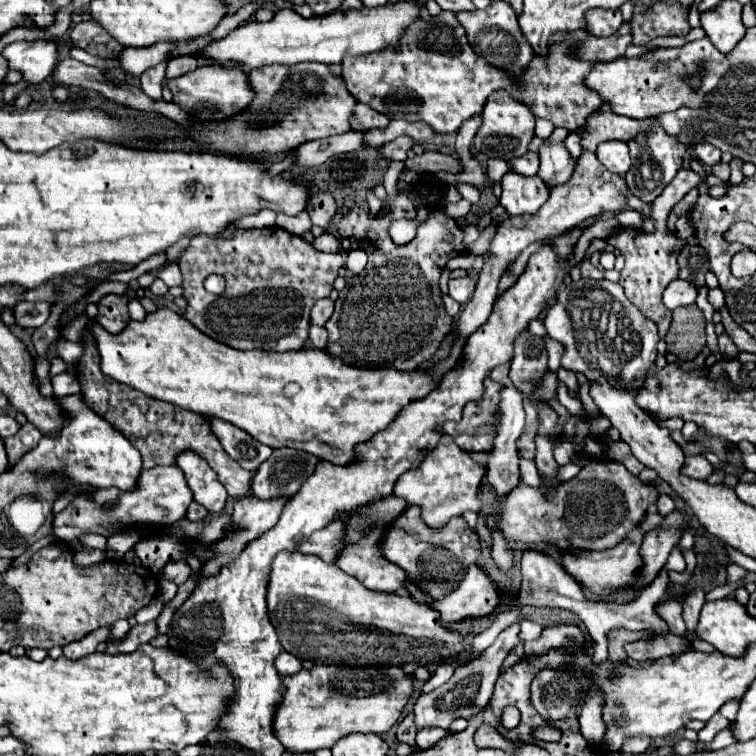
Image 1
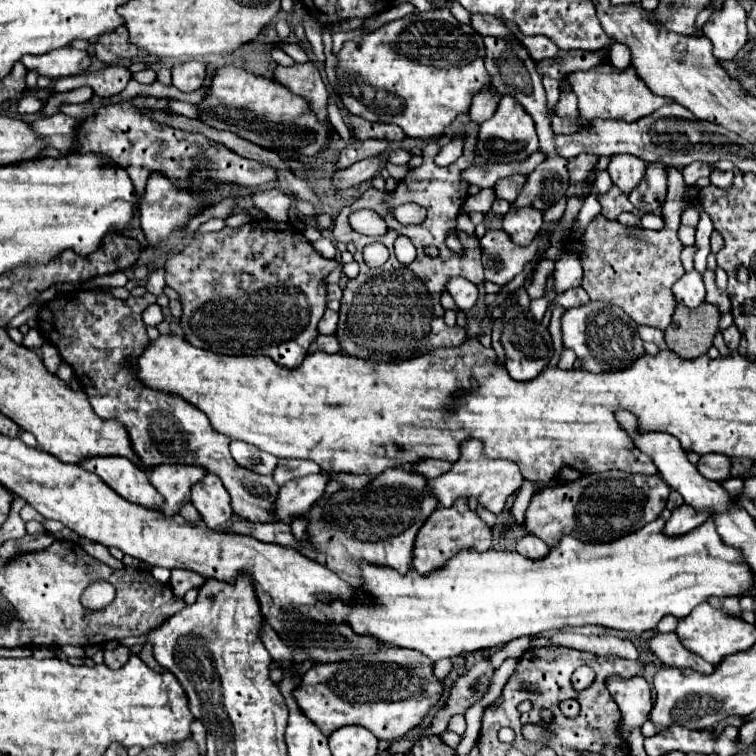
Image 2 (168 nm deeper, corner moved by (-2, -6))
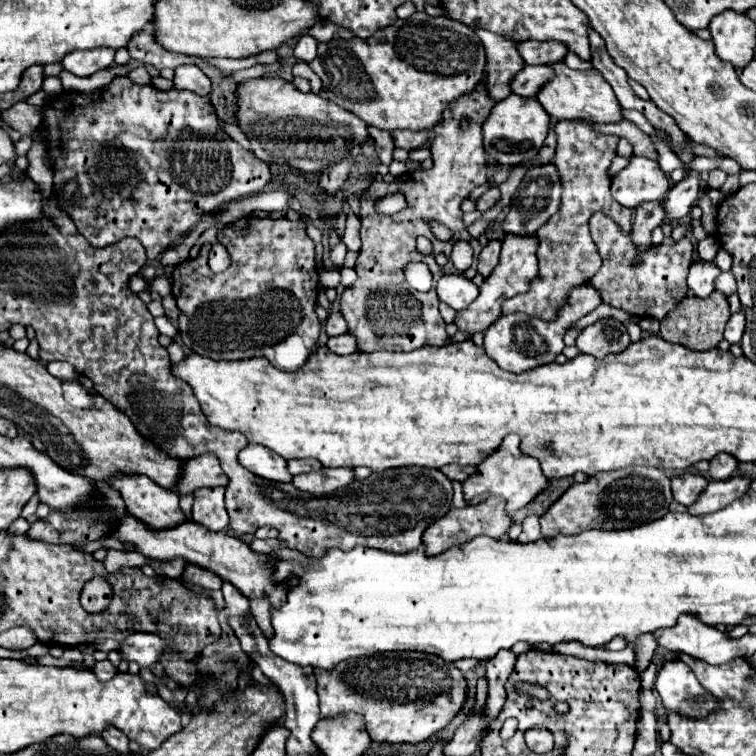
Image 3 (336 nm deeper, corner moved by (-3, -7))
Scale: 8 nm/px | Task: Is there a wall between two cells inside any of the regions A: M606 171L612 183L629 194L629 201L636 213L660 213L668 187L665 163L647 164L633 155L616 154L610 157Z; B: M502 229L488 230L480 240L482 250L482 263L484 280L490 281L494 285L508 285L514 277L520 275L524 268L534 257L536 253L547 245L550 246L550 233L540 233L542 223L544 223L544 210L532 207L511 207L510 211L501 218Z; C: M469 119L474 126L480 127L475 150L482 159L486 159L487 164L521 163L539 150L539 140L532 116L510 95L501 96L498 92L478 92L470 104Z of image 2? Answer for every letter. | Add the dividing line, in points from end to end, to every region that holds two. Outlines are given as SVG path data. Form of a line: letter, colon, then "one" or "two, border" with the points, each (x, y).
A: two, border (647, 164), (643, 177), (629, 194)
B: two, border (503, 228), (513, 242), (521, 245), (529, 243), (539, 231)
C: two, border (501, 96), (493, 113), (478, 126)

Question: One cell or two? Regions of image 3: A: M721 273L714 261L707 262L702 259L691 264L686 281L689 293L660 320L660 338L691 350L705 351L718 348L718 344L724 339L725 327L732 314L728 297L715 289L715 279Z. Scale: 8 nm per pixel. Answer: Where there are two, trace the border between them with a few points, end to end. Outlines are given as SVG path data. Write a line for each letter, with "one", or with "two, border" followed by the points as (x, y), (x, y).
A: two, border (715, 290), (704, 297), (698, 297), (689, 292)

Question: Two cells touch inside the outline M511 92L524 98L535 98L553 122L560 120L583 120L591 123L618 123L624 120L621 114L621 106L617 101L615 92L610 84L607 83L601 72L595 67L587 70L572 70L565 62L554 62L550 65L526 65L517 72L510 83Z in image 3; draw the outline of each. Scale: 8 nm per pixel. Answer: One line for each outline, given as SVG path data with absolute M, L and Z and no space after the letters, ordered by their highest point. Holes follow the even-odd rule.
M563 61L554 62L550 64L550 67L553 69L553 76L545 81L534 98L553 119L553 122L583 120L591 123L618 123L624 120L621 114L622 108L613 88L595 67L582 72L572 70Z
M526 65L511 80L511 92L524 98L534 98L551 76L553 69L550 65Z

